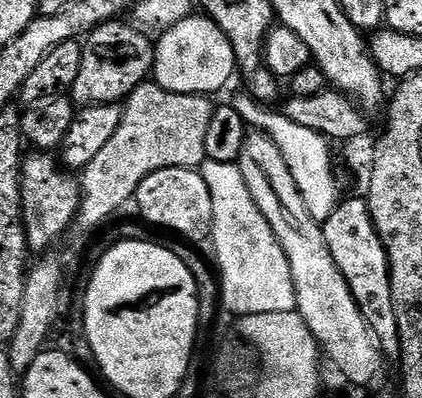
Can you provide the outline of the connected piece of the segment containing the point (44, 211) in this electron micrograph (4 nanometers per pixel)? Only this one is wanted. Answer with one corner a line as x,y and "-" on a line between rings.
31,154
24,156
21,165
21,221
25,224
26,244
41,253
72,228
81,201
81,185
76,178
72,179
72,174
62,170
52,154

